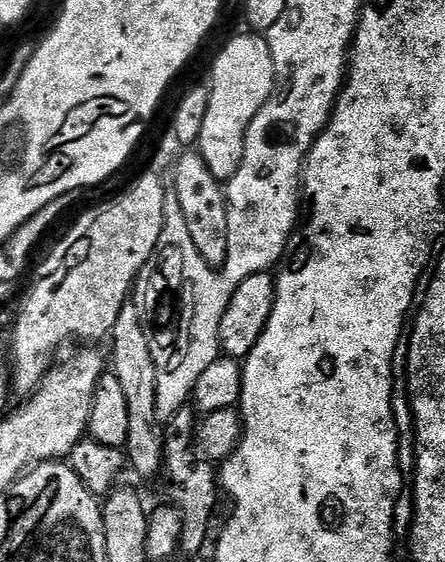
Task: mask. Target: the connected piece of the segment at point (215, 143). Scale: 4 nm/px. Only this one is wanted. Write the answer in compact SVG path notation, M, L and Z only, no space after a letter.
M256 32L232 38L212 62L208 107L202 120L198 154L219 180L233 178L242 164L248 126L276 89L276 60L267 37Z

